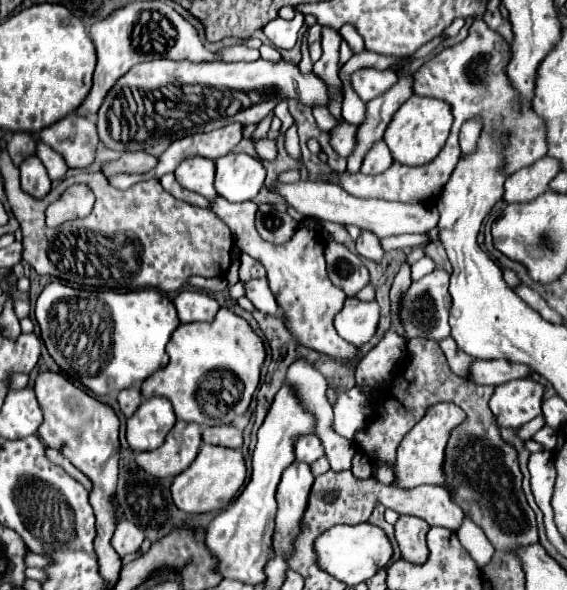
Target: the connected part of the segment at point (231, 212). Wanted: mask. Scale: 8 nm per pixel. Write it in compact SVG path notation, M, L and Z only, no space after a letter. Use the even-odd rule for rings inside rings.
M218 197L212 203L212 211L230 227L232 237L236 237L238 249L242 249L244 253L248 253L266 267L270 289L278 301L278 307L282 309L284 325L294 335L294 339L298 339L298 343L302 343L308 349L332 357L338 363L352 363L358 357L360 349L356 345L346 343L334 331L334 315L338 315L338 311L342 309L346 295L338 287L334 287L326 275L326 259L324 259L326 239L314 229L298 227L294 237L284 245L268 243L254 229L256 209L258 207L252 201L228 203L226 199Z

